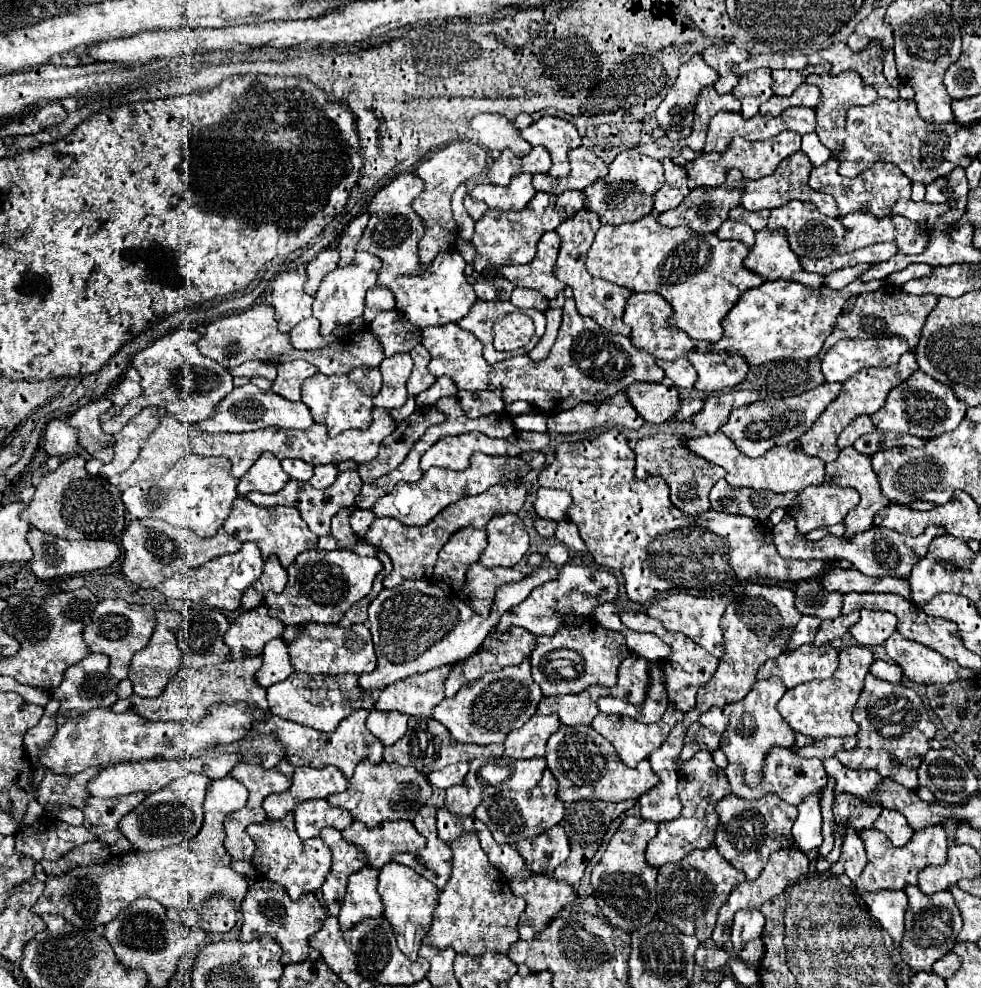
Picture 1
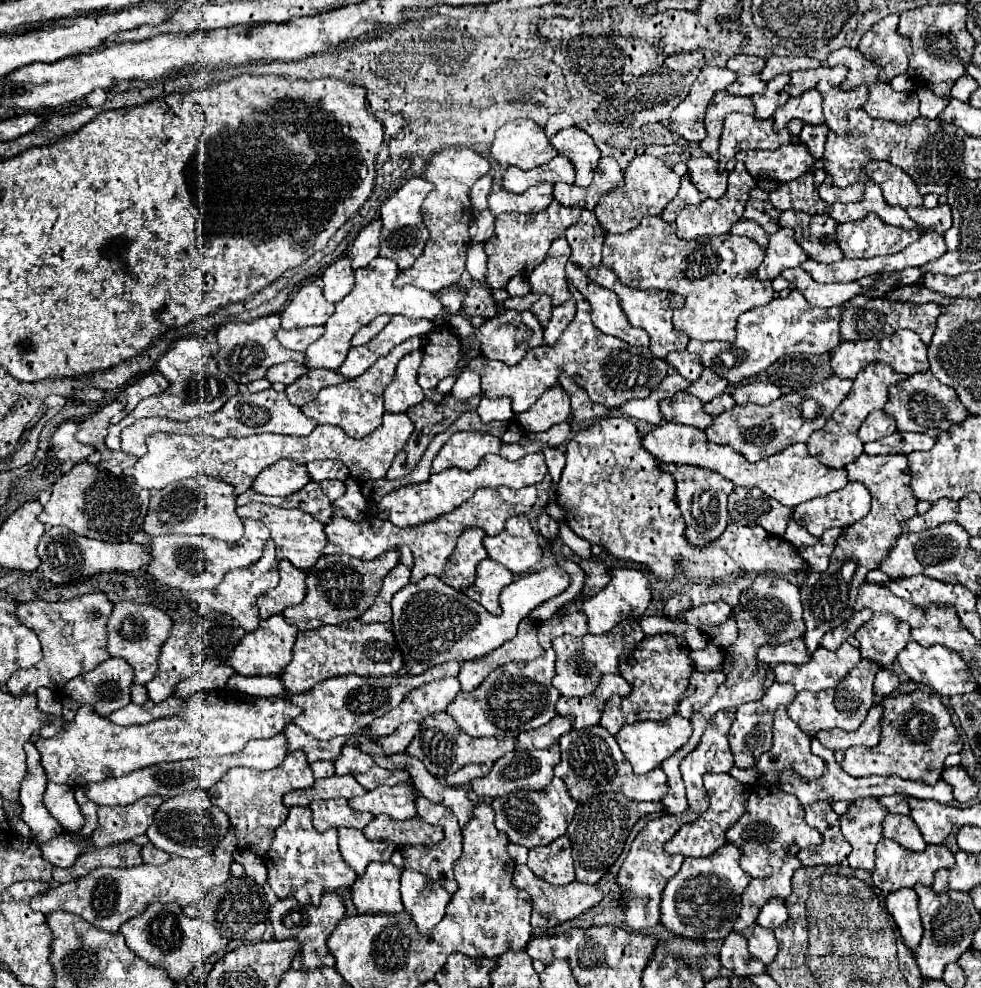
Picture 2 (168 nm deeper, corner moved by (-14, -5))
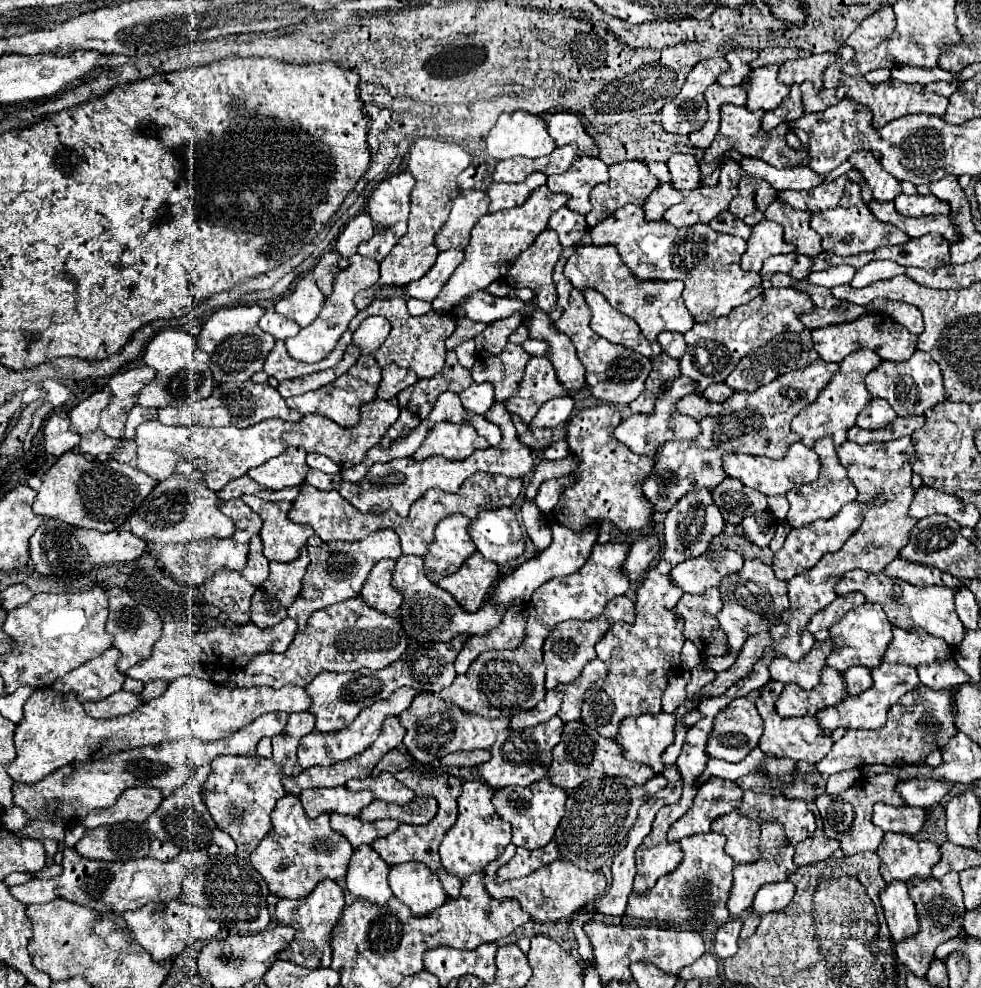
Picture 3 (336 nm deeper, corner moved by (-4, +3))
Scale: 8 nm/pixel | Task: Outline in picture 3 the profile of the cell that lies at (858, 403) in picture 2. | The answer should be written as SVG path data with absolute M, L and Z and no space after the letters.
M856 350L850 356L846 356L844 362L840 362L838 372L832 376L826 388L822 388L820 396L808 408L802 408L800 414L792 420L792 430L802 436L804 446L812 448L812 444L822 436L832 436L836 446L840 446L846 440L846 430L856 424L858 412L864 410L864 406L870 402L870 392L866 390L864 378L878 364L880 356L872 350Z

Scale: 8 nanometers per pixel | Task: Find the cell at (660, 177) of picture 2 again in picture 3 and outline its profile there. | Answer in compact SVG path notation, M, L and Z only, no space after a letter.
M630 160L610 166L610 180L594 186L590 192L592 210L586 214L588 226L594 228L596 220L602 220L624 204L642 206L658 184L658 178L652 176L642 162Z

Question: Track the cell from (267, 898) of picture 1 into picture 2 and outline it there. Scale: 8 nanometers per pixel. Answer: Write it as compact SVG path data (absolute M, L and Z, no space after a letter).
M326 892L322 896L320 906L304 906L298 904L294 898L278 900L270 908L270 924L274 928L274 938L276 940L286 940L286 938L296 938L300 942L300 952L292 962L294 970L310 970L310 968L320 968L320 966L334 966L334 956L330 954L326 940L336 928L336 924L344 916L344 902L338 894Z

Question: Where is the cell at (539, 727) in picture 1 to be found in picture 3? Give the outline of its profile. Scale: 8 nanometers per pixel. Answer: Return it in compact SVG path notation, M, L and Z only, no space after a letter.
M548 690L546 698L540 704L536 704L536 708L532 708L528 712L520 712L520 716L514 716L510 726L512 728L524 728L524 726L536 726L536 724L550 720L560 710L560 698L562 698L560 692Z

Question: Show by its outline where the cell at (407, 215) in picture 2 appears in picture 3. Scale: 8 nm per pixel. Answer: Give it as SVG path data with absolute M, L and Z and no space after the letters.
M402 172L396 176L386 178L370 196L368 200L368 214L374 220L374 236L372 240L364 242L358 246L358 254L360 256L368 256L374 260L384 260L386 254L396 246L396 242L406 234L408 230L408 212L410 212L410 190L414 186L414 178L410 176L410 172Z

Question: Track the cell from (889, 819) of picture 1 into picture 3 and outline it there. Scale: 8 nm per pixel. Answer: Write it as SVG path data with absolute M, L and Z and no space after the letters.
M874 804L872 824L882 828L884 832L900 832L908 836L916 836L926 820L924 808L896 808L890 804Z

